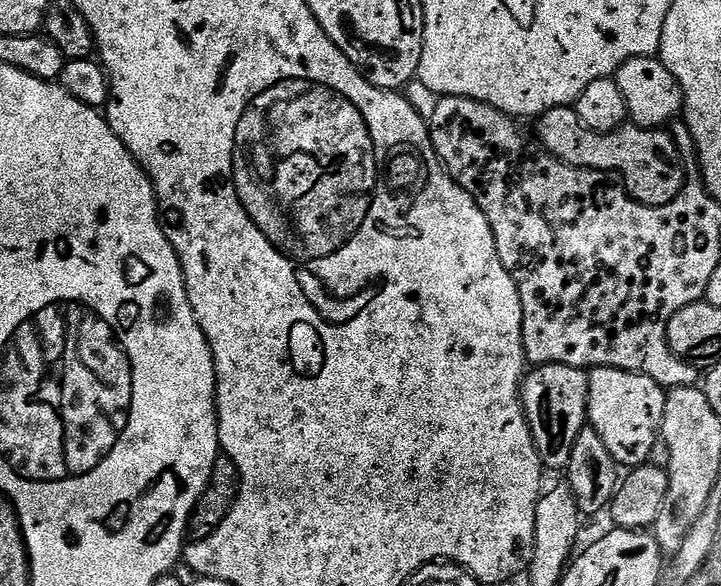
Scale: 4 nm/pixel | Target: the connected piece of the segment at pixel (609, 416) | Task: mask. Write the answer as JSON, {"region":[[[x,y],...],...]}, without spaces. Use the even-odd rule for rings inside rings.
{"region":[[[593,368],[588,377],[588,419],[587,423],[594,430],[598,430],[598,434],[604,442],[606,448],[610,450],[610,454],[615,458],[617,465],[623,466],[625,469],[631,470],[640,467],[651,461],[651,451],[654,448],[656,440],[661,439],[662,429],[664,427],[664,411],[666,410],[666,398],[668,392],[654,378],[646,378],[646,374],[638,374],[637,372],[627,372],[626,370],[618,370],[617,368]]]}

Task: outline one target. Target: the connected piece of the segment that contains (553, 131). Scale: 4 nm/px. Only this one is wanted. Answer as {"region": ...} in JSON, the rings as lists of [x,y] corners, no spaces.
{"region":[[[575,107],[555,108],[545,112],[539,117],[540,140],[545,149],[556,159],[564,164],[572,164],[575,168],[591,170],[597,168],[600,172],[617,172],[624,179],[623,187],[632,199],[646,206],[666,206],[678,198],[678,194],[685,191],[686,173],[684,171],[684,157],[680,155],[680,148],[671,135],[667,136],[667,131],[654,128],[637,128],[635,126],[625,126],[615,128],[613,132],[595,132],[590,130],[578,118]]]}

